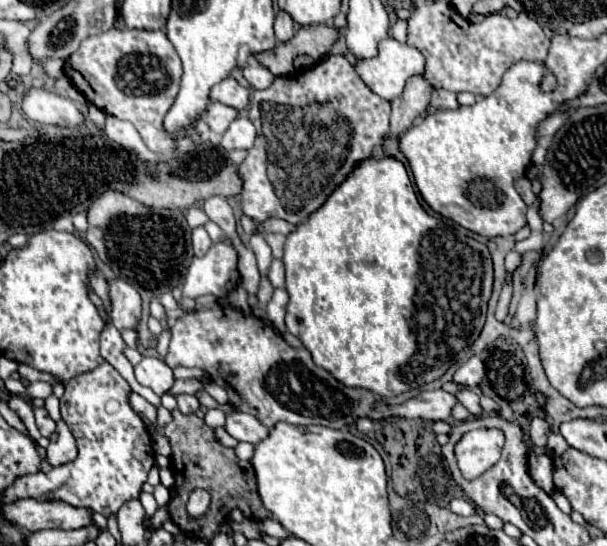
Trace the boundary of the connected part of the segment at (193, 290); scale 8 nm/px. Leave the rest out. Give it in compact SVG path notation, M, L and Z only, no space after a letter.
M230 241L216 243L204 257L196 257L188 269L188 275L182 283L182 295L190 299L198 299L202 295L216 295L226 297L238 285L238 255Z

